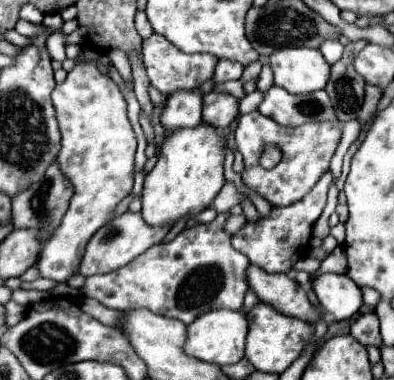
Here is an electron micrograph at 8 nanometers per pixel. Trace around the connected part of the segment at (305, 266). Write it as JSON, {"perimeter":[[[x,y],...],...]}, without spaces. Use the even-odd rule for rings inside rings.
{"perimeter":[[[303,257],[299,259],[295,265],[293,265],[293,271],[307,271],[307,273],[315,273],[319,269],[319,259],[313,259],[313,257]]]}

